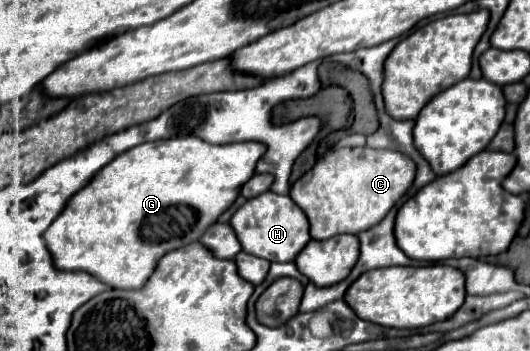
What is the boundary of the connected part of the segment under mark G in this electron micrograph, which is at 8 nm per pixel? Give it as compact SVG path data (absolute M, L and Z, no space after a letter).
M174 137L174 139L162 139L162 141L154 141L154 143L142 143L138 147L132 147L128 149L128 153L122 153L118 155L114 161L110 161L106 167L102 167L94 177L92 181L80 189L74 197L70 197L70 201L66 203L64 211L56 217L56 221L46 229L44 233L44 241L54 257L54 265L58 269L64 269L64 271L86 271L86 273L92 273L98 281L106 283L108 287L116 287L116 289L140 289L148 279L150 275L154 273L158 261L174 251L174 249L180 249L180 247L186 247L190 243L196 243L204 231L236 201L242 185L254 175L254 169L256 169L256 163L258 159L264 155L266 151L266 145L262 143L256 143L256 141L246 141L246 143L230 143L230 145L210 145L198 137Z

